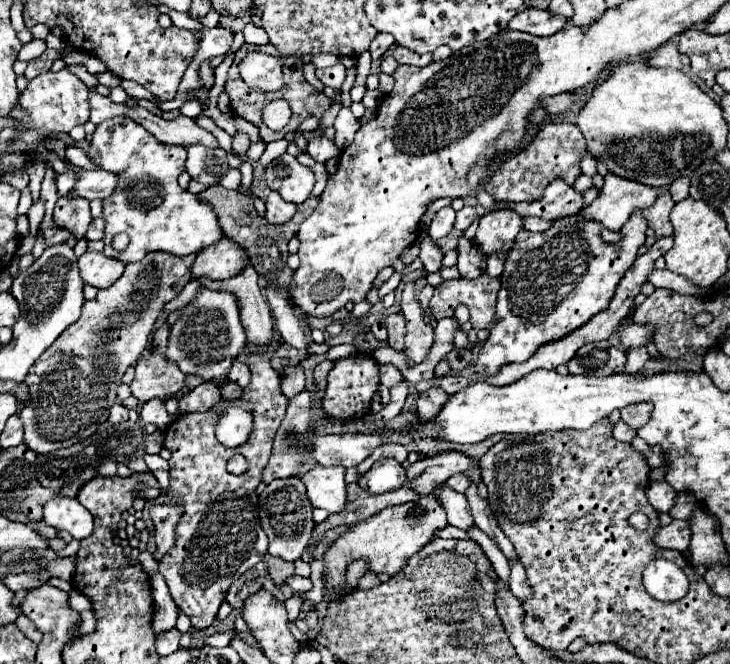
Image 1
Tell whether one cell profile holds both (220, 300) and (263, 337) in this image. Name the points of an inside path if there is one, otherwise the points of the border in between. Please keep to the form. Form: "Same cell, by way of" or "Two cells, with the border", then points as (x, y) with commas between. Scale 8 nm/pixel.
Two cells, with the border (203, 283), (206, 287), (213, 290), (232, 292), (239, 298), (240, 319), (249, 342)

